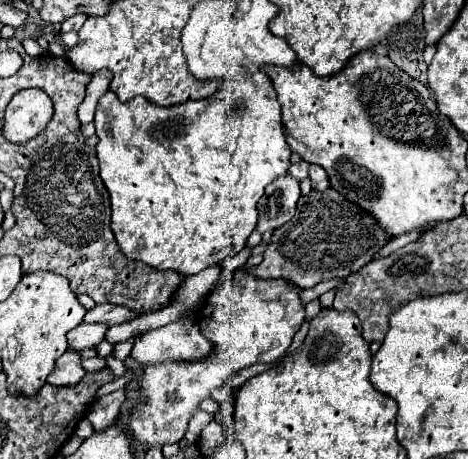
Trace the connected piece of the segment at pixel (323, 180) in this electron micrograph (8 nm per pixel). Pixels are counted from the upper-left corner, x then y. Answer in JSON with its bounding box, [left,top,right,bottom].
[309,164,329,190]

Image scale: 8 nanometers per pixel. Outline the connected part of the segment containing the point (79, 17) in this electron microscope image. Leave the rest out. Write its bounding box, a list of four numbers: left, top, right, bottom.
[61,14,87,32]

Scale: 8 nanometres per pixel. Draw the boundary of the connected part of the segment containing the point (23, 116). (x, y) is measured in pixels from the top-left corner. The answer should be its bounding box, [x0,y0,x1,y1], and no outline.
[5,88,53,144]

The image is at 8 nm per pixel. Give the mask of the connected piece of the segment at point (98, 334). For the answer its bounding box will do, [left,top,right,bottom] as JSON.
[67,322,109,350]

